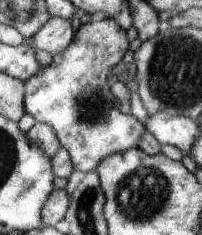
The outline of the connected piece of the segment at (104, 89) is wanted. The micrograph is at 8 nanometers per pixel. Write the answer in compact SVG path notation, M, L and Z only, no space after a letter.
M93 18L91 22L80 25L74 33L69 47L52 57L47 67L40 69L37 75L25 81L25 113L29 113L36 122L53 127L63 149L69 151L75 170L82 172L96 171L104 159L116 153L123 153L137 148L141 135L145 133L144 122L137 121L132 114L121 113L117 98L111 95L107 77L115 65L119 65L123 55L129 51L127 33L113 19Z

